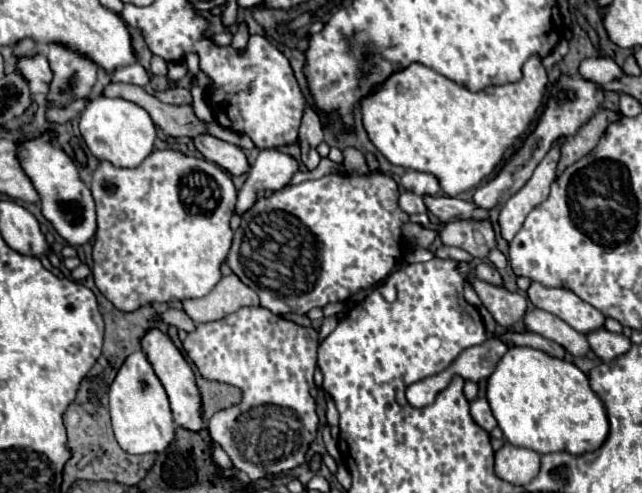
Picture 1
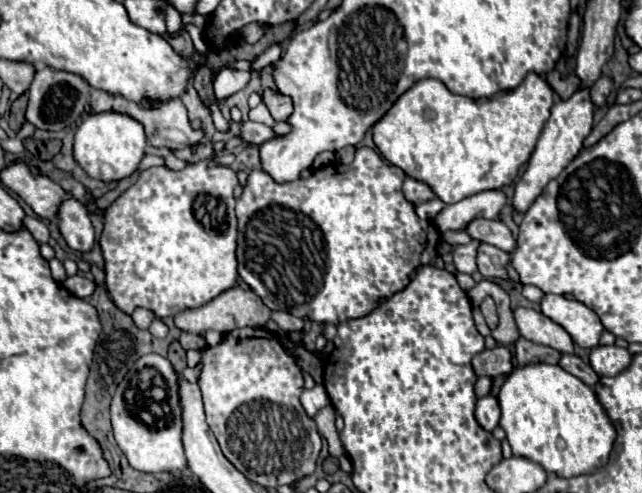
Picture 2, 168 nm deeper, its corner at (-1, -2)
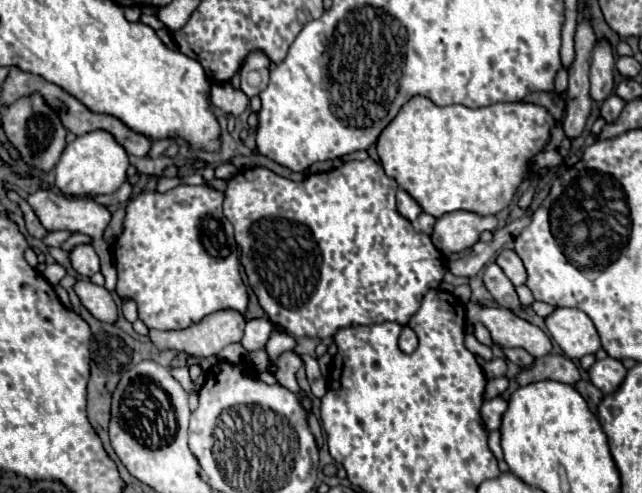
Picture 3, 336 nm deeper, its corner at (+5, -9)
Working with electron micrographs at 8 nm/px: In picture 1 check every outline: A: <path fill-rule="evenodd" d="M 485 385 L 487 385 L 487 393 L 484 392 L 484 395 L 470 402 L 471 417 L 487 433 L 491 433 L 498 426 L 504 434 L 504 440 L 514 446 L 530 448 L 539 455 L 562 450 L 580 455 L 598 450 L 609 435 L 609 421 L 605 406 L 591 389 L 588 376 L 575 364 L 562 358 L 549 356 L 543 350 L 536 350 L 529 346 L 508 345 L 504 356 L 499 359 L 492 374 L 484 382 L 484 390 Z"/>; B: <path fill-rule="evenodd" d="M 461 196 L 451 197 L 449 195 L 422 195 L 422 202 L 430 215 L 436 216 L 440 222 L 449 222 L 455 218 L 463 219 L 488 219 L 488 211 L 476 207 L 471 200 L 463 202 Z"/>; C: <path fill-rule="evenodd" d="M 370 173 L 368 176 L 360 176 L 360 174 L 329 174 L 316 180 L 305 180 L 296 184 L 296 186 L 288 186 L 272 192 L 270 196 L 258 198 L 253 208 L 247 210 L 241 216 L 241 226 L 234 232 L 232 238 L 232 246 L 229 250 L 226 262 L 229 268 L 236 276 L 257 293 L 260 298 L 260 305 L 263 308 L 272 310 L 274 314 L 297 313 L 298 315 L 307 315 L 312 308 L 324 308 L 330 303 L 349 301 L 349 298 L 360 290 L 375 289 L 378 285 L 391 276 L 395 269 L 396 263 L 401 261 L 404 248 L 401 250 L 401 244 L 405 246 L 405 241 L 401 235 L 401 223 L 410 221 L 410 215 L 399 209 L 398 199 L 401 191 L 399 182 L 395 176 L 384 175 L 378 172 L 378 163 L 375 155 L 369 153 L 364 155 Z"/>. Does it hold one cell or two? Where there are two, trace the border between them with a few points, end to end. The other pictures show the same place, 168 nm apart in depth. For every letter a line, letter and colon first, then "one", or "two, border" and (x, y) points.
A: two, border (484, 395), (491, 410), (498, 425)
B: one
C: one

